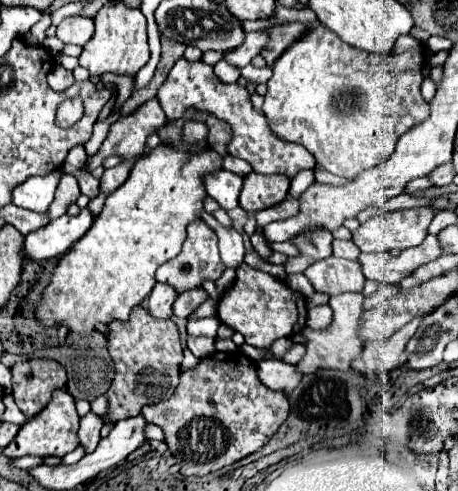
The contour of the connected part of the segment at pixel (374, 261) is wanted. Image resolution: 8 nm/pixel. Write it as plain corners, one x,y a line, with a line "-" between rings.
429,235
427,243
421,243
413,249
405,249
397,257
391,253
361,253
361,267
367,279
373,279
377,283
399,283
417,267
437,259
437,255
441,255
439,241
437,237

